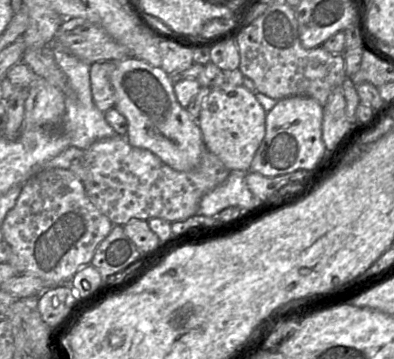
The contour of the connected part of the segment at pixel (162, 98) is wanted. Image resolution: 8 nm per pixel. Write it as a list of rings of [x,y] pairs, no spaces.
[[[128,57],[114,63],[110,81],[115,94],[115,108],[127,121],[128,130],[125,138],[132,147],[150,151],[163,163],[179,172],[191,171],[199,165],[204,153],[202,133],[197,120],[192,119],[187,109],[177,101],[169,74],[161,67]]]

